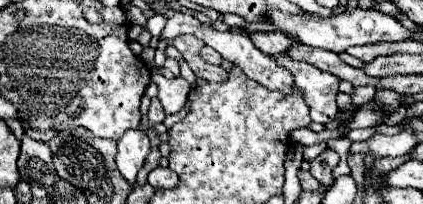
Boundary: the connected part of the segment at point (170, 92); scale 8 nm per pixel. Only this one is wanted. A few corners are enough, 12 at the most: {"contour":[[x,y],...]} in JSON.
{"contour":[[152,70],[166,114],[186,104],[190,86],[182,76],[166,80]]}

